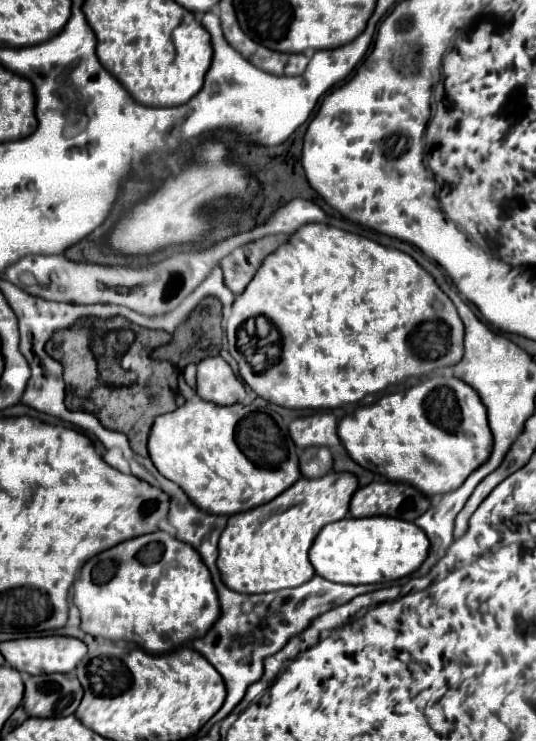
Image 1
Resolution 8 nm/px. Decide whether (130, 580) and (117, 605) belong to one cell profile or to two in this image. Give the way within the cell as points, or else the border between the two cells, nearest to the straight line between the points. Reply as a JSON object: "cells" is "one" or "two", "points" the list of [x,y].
{"cells":"one","points":[[116,601]]}

